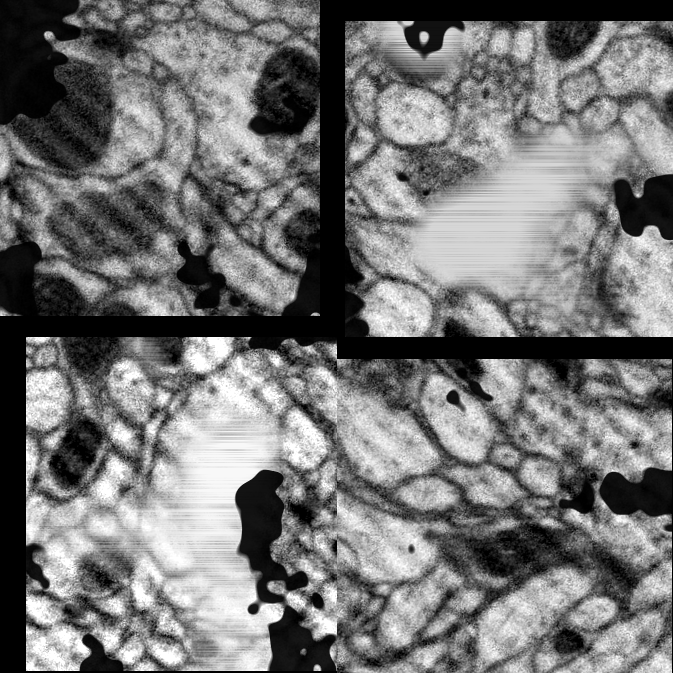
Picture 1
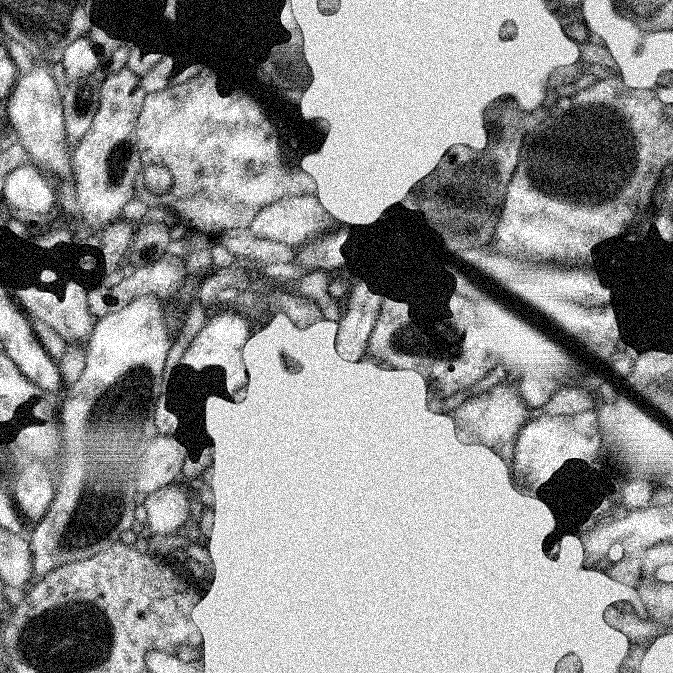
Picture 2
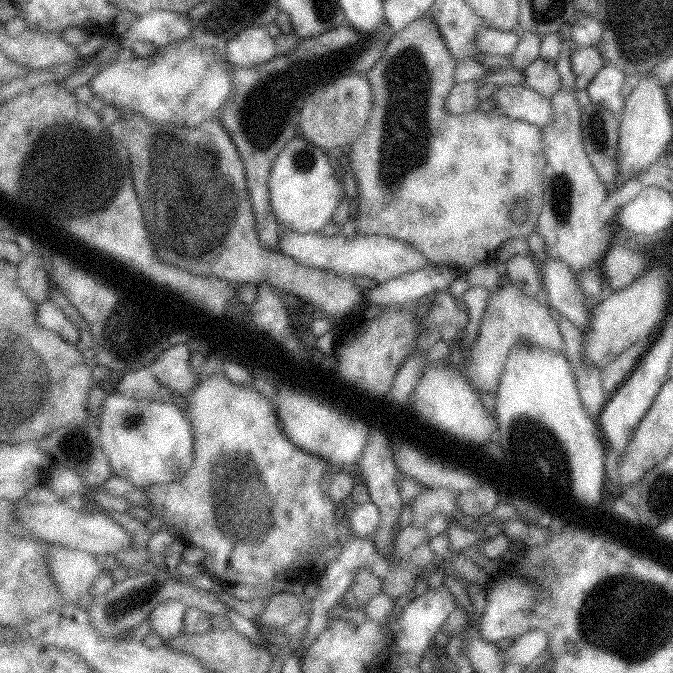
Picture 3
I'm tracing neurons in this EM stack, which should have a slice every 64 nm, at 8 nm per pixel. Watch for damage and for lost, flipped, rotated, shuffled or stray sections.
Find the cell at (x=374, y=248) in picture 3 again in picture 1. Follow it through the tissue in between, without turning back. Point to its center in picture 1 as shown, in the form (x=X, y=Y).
(x=305, y=447)

